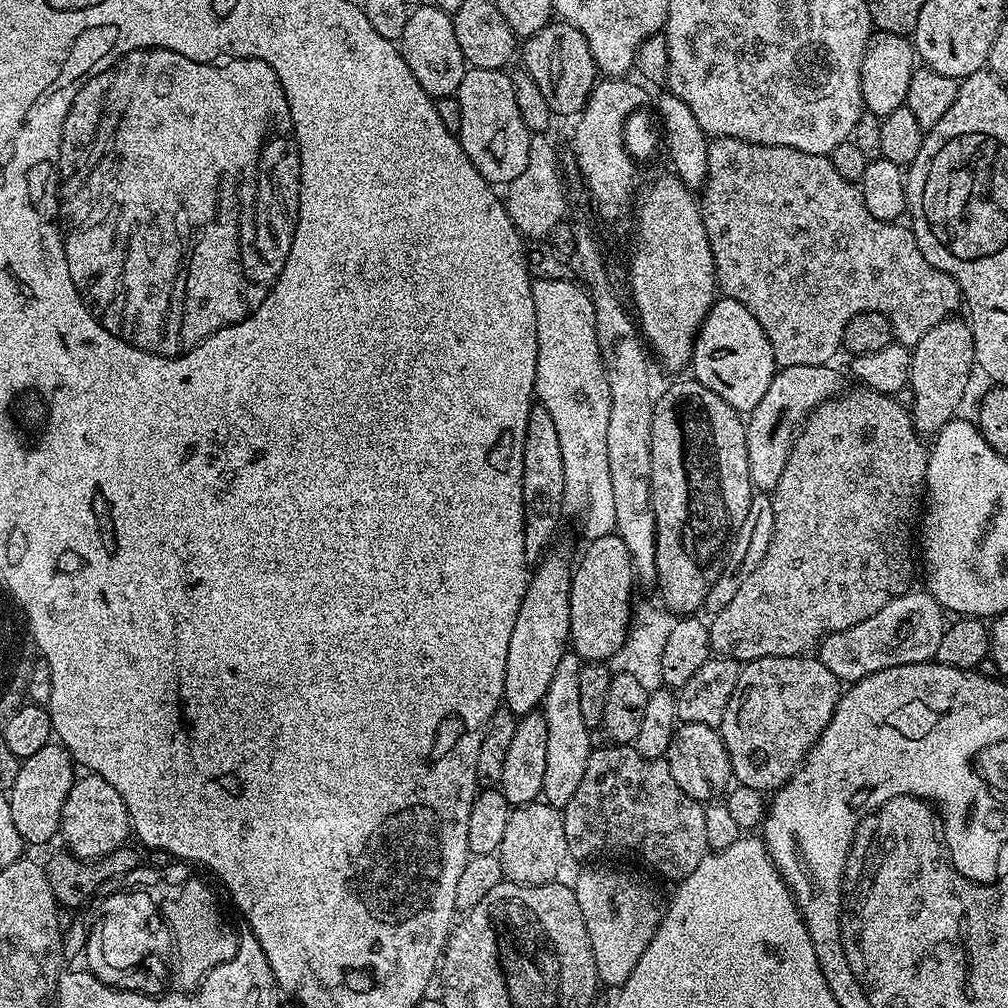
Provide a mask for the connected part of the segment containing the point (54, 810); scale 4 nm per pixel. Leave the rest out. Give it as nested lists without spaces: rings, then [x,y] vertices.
[[[49,742],[42,746],[42,750],[38,750],[38,754],[30,754],[30,758],[21,760],[8,805],[10,814],[14,814],[14,826],[18,826],[18,834],[29,845],[44,844],[52,835],[56,836],[60,832],[63,803],[77,779],[78,772],[72,755],[59,743]]]

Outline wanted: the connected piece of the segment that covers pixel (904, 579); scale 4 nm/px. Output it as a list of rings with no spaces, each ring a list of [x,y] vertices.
[[[856,386],[853,387],[853,389],[853,392],[845,391],[839,398],[833,398],[824,404],[818,405],[816,409],[808,415],[807,420],[804,421],[802,431],[797,435],[792,446],[792,453],[789,454],[786,466],[782,470],[782,478],[778,478],[778,486],[776,487],[775,492],[771,493],[772,505],[774,506],[774,534],[770,538],[770,546],[764,551],[764,557],[757,562],[756,567],[753,568],[751,572],[747,573],[744,579],[741,580],[740,585],[738,586],[738,594],[734,594],[734,599],[730,601],[721,612],[715,613],[708,624],[708,637],[712,643],[712,652],[715,653],[715,655],[725,656],[728,660],[740,660],[739,662],[757,660],[758,658],[770,658],[771,656],[803,656],[811,653],[825,636],[834,634],[835,632],[841,632],[850,626],[858,626],[858,622],[866,622],[866,618],[870,618],[870,614],[878,614],[878,610],[882,610],[882,606],[886,606],[886,602],[898,598],[903,592],[909,591],[909,589],[913,587],[912,552],[914,556],[914,524],[912,528],[912,519],[914,519],[915,516],[917,519],[918,505],[921,503],[922,497],[926,492],[924,479],[926,478],[926,470],[928,469],[929,449],[926,447],[926,444],[923,444],[925,441],[912,424],[911,411],[909,411],[905,405],[903,408],[903,406],[896,401],[899,399],[897,399],[895,395],[886,392],[876,392],[873,388],[866,388],[863,386]]]

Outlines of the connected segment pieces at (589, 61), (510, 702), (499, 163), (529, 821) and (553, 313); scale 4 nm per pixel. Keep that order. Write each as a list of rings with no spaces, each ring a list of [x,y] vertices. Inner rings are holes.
[[[549,22],[545,28],[523,41],[522,56],[523,52],[523,71],[538,82],[538,90],[542,90],[553,114],[575,117],[584,111],[592,87],[598,82],[598,73],[590,46],[586,46],[586,38],[582,38],[580,31],[563,22]]]
[[[545,555],[531,569],[528,589],[518,610],[518,622],[514,622],[514,634],[510,634],[510,651],[506,654],[502,704],[517,718],[543,705],[546,690],[550,690],[550,682],[554,679],[554,669],[569,647],[571,585],[572,568],[560,556]]]
[[[469,67],[454,93],[462,110],[458,133],[462,150],[466,150],[466,158],[474,162],[474,170],[493,186],[508,185],[526,170],[526,162],[530,162],[532,136],[526,122],[522,122],[522,114],[518,114],[512,76],[506,73],[499,68]]]
[[[547,802],[513,807],[498,851],[503,879],[514,884],[551,884],[569,859],[563,814]]]
[[[575,279],[532,281],[538,366],[535,399],[549,412],[562,448],[564,504],[581,512],[585,541],[615,533],[614,485],[610,483],[607,430],[610,425],[610,383],[595,333],[595,310]]]

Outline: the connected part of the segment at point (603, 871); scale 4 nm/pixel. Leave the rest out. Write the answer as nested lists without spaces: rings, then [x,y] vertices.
[[[584,866],[580,873],[576,876],[574,887],[576,897],[578,898],[578,908],[582,910],[582,922],[586,922],[586,934],[590,934],[590,950],[594,950],[594,966],[598,970],[598,978],[600,984],[616,984],[615,986],[623,986],[630,978],[630,974],[634,974],[634,966],[638,966],[638,958],[642,958],[642,954],[646,954],[646,946],[650,946],[650,938],[654,938],[654,934],[658,930],[658,926],[664,917],[664,909],[666,907],[665,897],[660,897],[650,885],[644,880],[639,880],[636,876],[631,876],[628,872],[619,872],[616,868],[590,868],[594,866]]]

